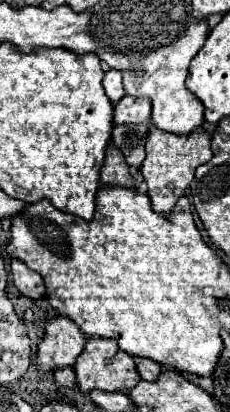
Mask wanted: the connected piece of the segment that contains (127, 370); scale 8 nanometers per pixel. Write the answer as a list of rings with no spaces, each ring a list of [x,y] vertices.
[[[89,338],[83,352],[79,354],[79,358],[75,360],[73,366],[75,374],[77,374],[77,384],[83,392],[89,392],[93,388],[99,390],[107,390],[107,392],[117,392],[121,388],[133,388],[141,378],[135,370],[135,362],[133,356],[129,356],[127,352],[123,352],[115,340],[107,340],[107,338]]]

